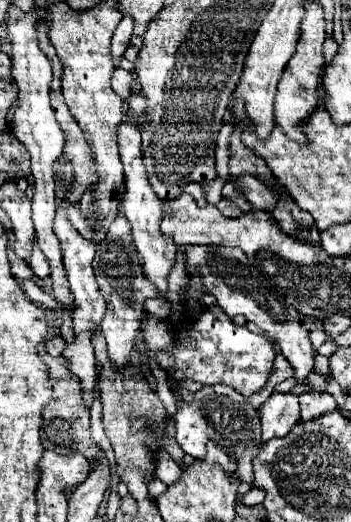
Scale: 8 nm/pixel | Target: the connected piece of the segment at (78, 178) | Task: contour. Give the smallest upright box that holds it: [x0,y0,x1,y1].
[36,23,94,203]

